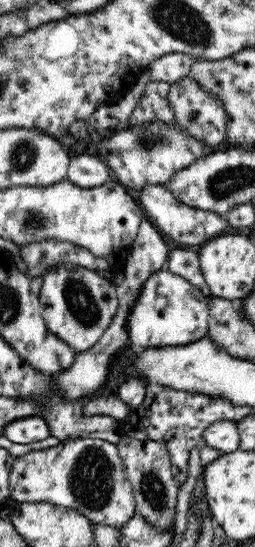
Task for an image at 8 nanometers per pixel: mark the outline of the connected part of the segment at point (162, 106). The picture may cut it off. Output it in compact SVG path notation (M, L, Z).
M161 81L147 84L127 124L145 124L151 120L174 122L175 113L168 101L170 86L168 82Z

